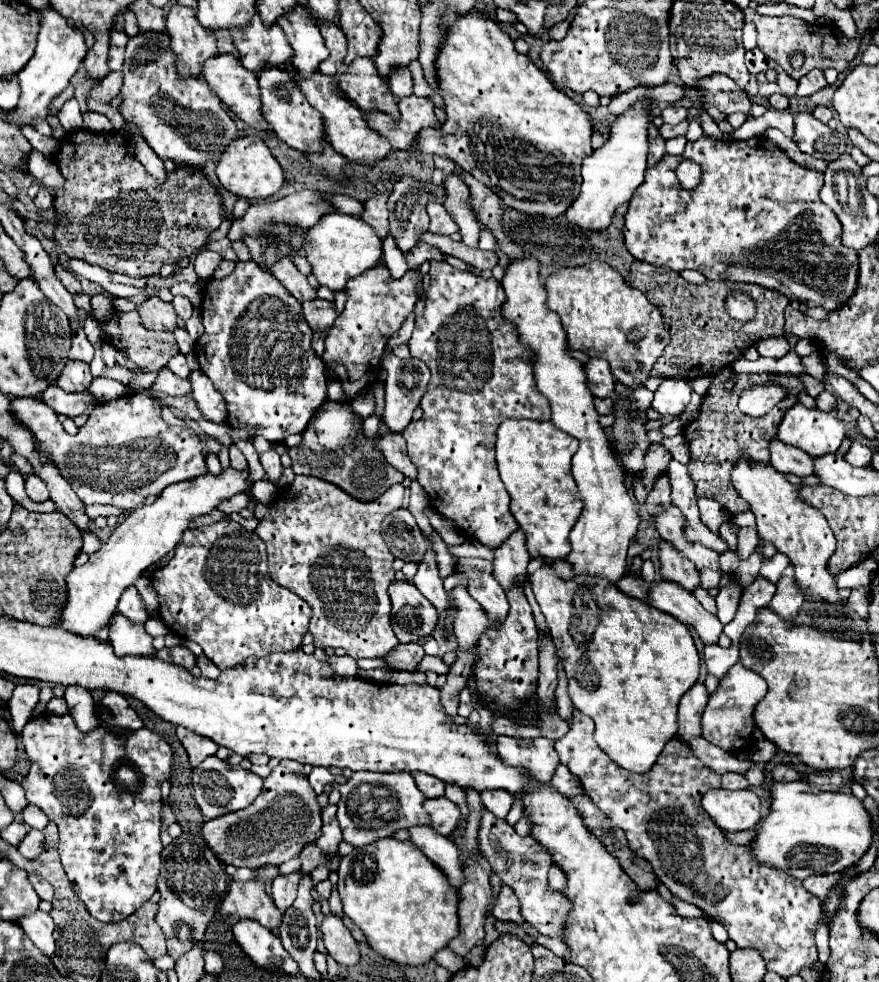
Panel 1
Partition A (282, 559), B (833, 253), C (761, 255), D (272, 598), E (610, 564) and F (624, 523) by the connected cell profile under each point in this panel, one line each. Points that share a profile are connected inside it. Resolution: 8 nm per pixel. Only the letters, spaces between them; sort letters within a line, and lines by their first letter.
A
B C
D
E F

